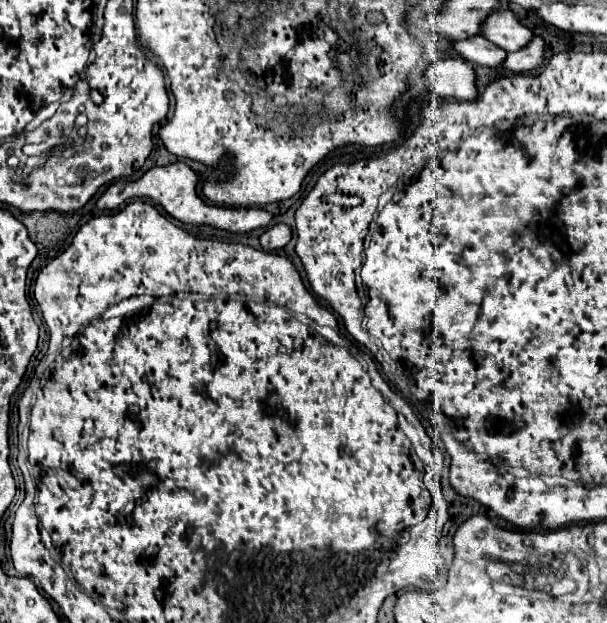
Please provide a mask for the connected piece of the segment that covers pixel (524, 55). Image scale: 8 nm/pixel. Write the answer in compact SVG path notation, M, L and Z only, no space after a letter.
M535 36L525 48L521 48L521 52L507 54L507 60L503 66L517 74L527 74L537 70L543 64L543 54L545 54L545 42L543 38Z

